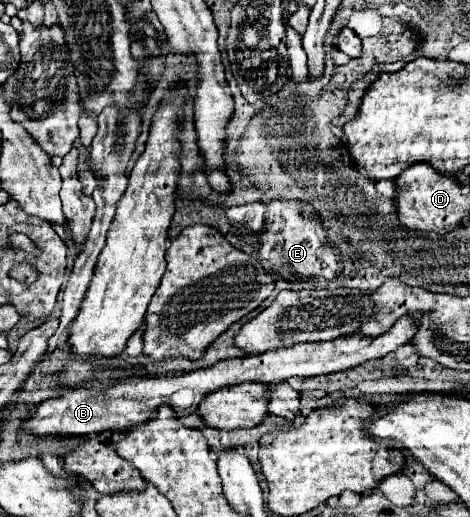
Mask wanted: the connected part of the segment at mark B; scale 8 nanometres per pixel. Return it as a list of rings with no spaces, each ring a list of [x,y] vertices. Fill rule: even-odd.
[[[404,316],[400,318],[388,332],[370,338],[362,336],[360,332],[340,336],[336,340],[328,342],[316,342],[316,344],[296,344],[292,348],[282,348],[276,352],[262,352],[254,356],[242,356],[242,358],[230,358],[224,362],[218,362],[210,368],[200,368],[194,372],[186,372],[182,376],[166,376],[166,378],[144,378],[144,380],[124,380],[106,390],[106,394],[94,394],[88,388],[70,388],[66,394],[58,398],[44,400],[36,404],[30,410],[30,416],[22,420],[22,430],[32,432],[36,436],[42,434],[98,434],[106,430],[128,430],[130,426],[142,424],[150,420],[156,414],[156,408],[160,404],[168,404],[174,408],[176,416],[192,414],[196,412],[200,400],[204,394],[210,394],[218,388],[242,384],[242,382],[282,382],[292,376],[310,378],[320,374],[332,374],[340,370],[348,370],[354,366],[360,366],[362,362],[370,358],[382,358],[388,352],[396,350],[402,344],[408,344],[410,338],[416,332],[416,316]]]

